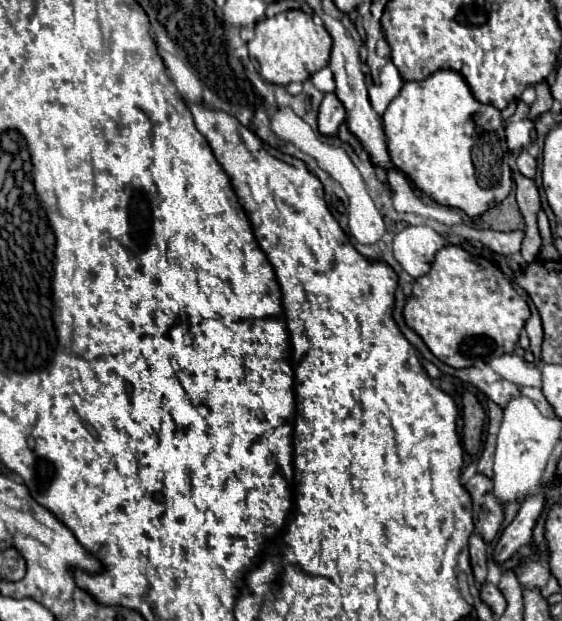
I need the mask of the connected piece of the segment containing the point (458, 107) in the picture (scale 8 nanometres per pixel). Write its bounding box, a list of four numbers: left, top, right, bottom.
[383,71,511,217]

